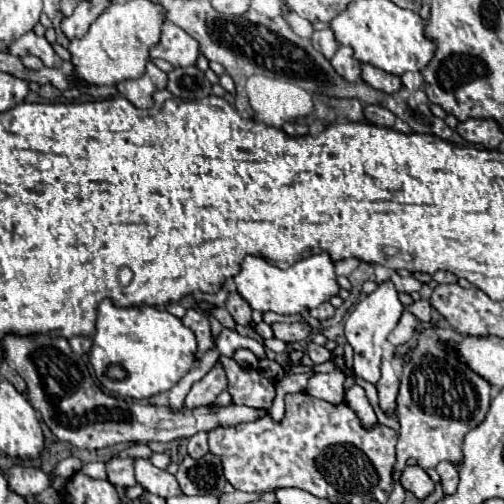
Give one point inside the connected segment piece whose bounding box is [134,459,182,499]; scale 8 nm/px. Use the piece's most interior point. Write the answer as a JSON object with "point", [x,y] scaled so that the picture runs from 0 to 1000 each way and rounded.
{"point":[312,954]}

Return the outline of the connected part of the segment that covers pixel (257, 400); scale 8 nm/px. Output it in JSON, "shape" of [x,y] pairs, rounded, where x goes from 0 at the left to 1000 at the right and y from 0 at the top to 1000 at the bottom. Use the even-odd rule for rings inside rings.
{"shape":[[[437,708],[437,720],[448,728],[452,776],[456,776],[464,800],[480,800],[480,804],[492,804],[492,808],[536,812],[540,792],[548,784],[540,756],[524,752],[504,732],[480,732],[456,708]]]}

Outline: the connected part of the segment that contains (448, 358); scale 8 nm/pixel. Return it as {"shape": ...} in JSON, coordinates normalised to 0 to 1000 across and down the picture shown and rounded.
{"shape":[[[841,653],[825,688],[810,700],[802,716],[802,736],[798,736],[798,756],[794,756],[794,776],[786,792],[786,827],[794,835],[794,867],[786,883],[786,923],[778,935],[778,954],[790,958],[794,942],[806,927],[806,915],[821,907],[833,927],[865,927],[873,915],[893,915],[901,923],[917,919],[917,871],[929,855],[948,847],[968,815],[972,804],[972,760],[964,760],[952,744],[940,744],[921,720],[909,720],[885,688],[877,688],[877,673],[861,669],[857,653]]]}

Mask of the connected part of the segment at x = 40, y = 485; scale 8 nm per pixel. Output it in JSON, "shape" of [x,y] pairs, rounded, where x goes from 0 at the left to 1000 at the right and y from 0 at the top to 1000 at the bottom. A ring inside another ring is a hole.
{"shape":[[[28,923],[16,942],[16,962],[36,982],[75,982],[99,966],[99,946],[67,927],[40,927]]]}

